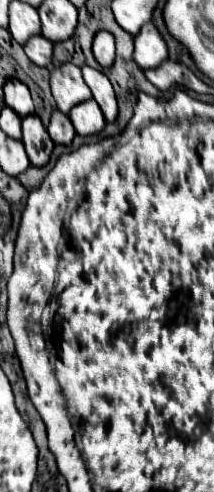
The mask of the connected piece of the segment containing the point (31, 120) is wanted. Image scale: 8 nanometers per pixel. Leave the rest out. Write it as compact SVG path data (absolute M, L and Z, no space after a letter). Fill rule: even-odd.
M29 114L23 118L23 144L29 156L29 162L33 166L43 166L49 160L49 154L53 150L53 140L49 138L49 132L41 124L37 114Z

